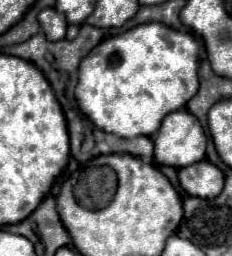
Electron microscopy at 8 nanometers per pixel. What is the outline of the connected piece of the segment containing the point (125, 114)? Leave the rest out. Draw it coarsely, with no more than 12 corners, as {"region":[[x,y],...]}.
{"region":[[161,22],[81,60],[81,112],[153,136],[197,94],[193,34]]}

